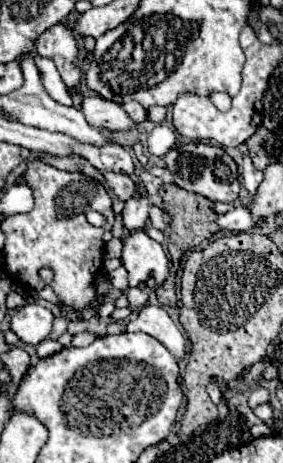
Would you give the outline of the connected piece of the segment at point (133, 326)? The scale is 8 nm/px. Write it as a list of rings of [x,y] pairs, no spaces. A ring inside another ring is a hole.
[[[144,305],[138,313],[138,319],[128,323],[128,331],[142,331],[158,339],[174,357],[184,357],[186,341],[170,315],[162,307]]]

